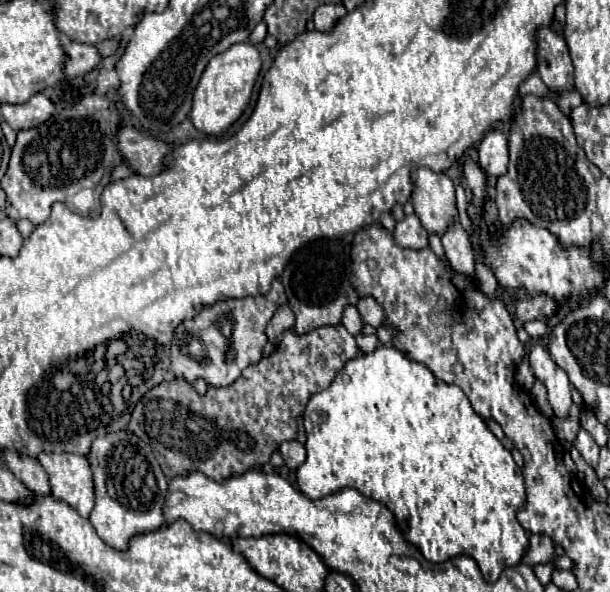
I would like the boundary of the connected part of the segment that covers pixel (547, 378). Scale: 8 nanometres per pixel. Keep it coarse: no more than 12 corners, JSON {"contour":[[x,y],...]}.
{"contour":[[540,344],[528,348],[534,376],[548,388],[554,415],[568,418],[572,398],[564,370]]}

